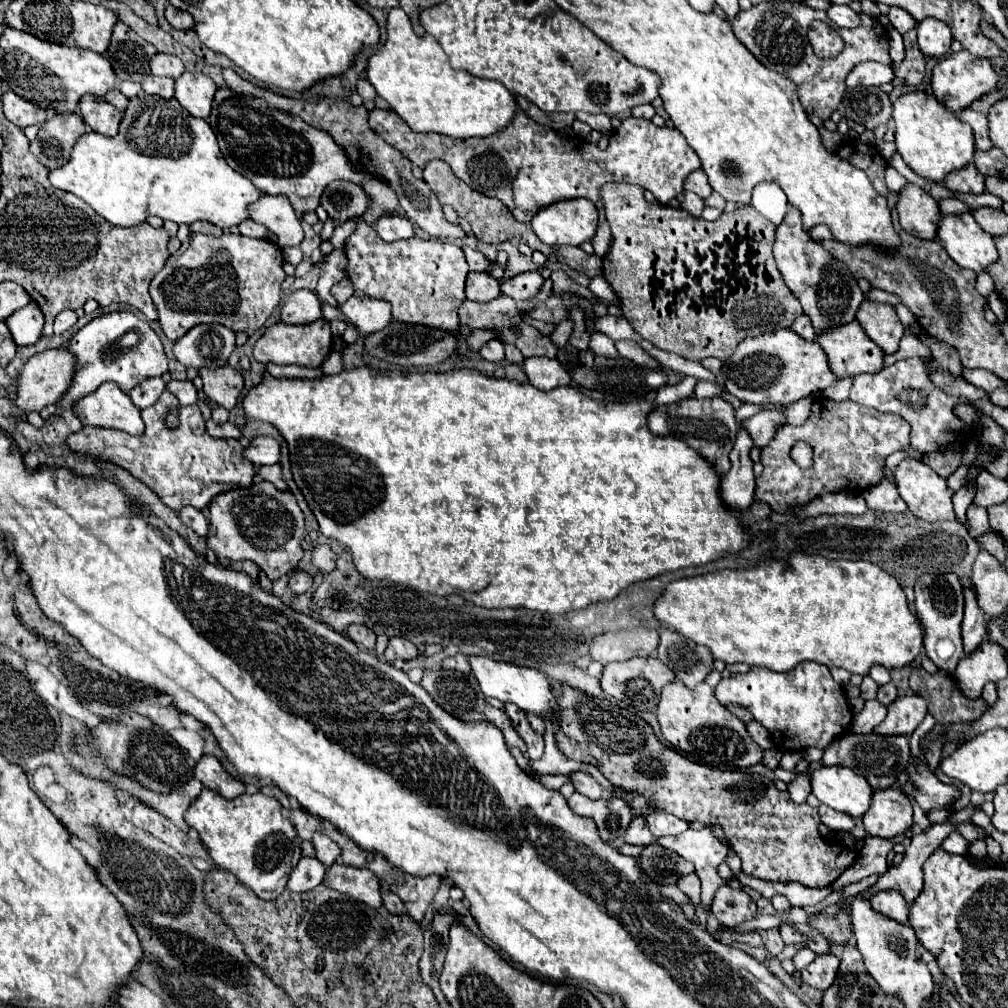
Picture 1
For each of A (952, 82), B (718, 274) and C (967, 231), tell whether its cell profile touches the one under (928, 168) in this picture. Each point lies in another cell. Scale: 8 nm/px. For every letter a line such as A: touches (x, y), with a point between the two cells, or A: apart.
A: touches (941, 103)
B: apart
C: apart

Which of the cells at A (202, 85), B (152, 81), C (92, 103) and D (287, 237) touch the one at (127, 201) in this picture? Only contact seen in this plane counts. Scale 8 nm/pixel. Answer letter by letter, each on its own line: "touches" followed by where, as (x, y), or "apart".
A: touches (186, 109)
B: touches (159, 96)
C: touches (107, 135)
D: touches (250, 204)

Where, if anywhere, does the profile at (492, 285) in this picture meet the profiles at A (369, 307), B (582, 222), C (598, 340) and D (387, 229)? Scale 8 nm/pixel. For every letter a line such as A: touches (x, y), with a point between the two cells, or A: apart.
A: apart
B: apart
C: apart
D: apart

